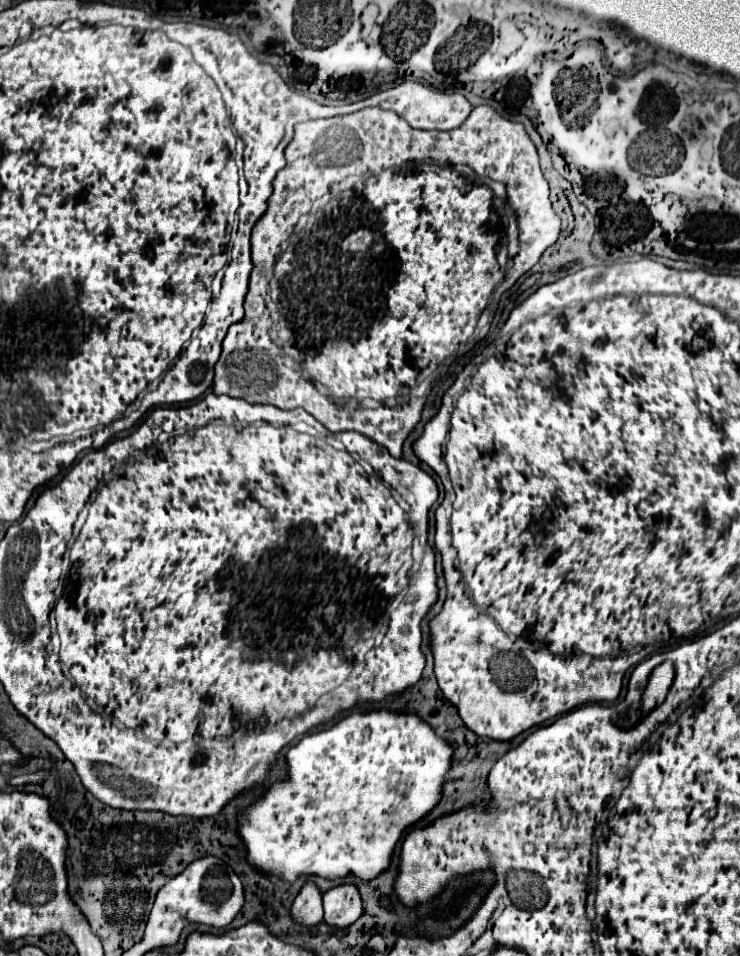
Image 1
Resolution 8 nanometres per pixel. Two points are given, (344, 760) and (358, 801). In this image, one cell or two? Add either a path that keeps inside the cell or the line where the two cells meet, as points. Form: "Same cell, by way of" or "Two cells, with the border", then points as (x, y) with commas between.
Same cell, by way of (346, 777)

